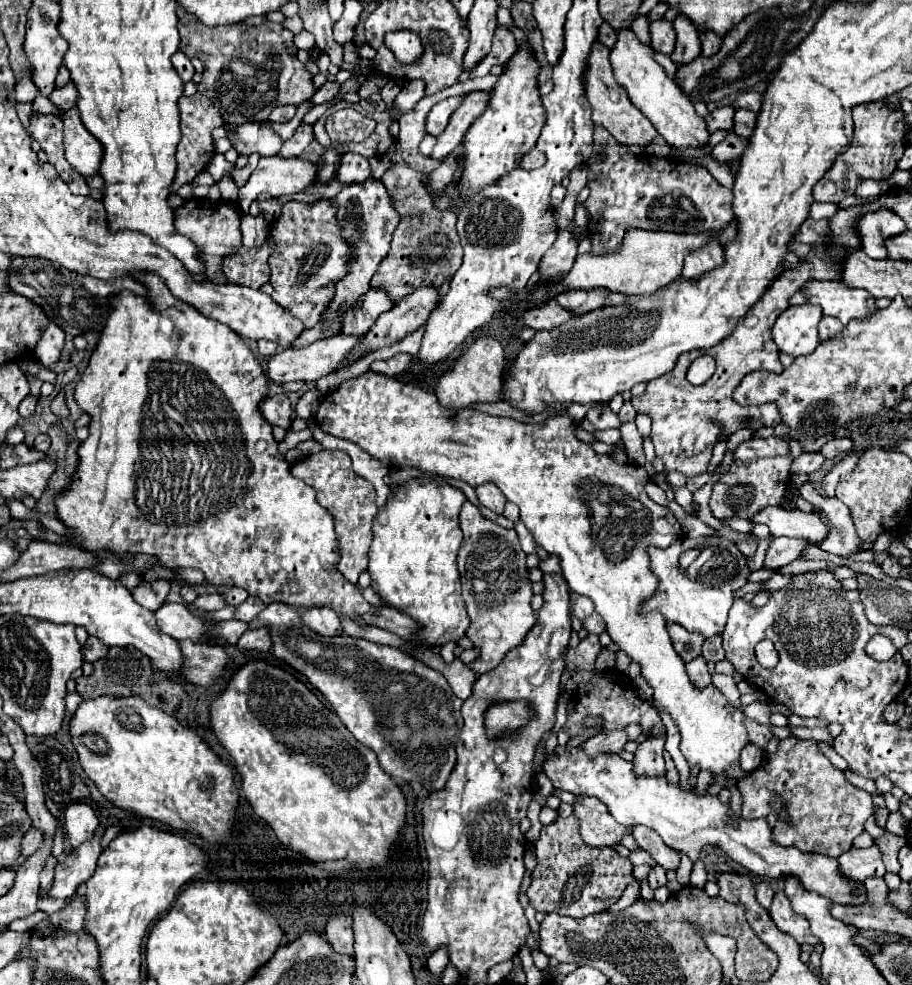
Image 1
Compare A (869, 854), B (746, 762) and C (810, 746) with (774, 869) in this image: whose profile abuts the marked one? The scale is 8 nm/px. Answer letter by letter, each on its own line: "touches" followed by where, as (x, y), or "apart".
A: touches (842, 875)
B: apart
C: touches (799, 848)

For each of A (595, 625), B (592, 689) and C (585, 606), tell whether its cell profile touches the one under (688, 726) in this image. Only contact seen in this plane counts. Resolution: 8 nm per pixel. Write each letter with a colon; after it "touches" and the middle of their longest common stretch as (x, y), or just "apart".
A: touches (601, 619)
B: touches (655, 707)
C: touches (589, 599)

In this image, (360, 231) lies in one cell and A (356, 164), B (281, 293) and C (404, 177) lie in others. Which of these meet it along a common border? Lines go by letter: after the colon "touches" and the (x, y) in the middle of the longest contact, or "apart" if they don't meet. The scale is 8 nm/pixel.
A: touches (358, 181)
B: touches (345, 264)
C: touches (385, 256)

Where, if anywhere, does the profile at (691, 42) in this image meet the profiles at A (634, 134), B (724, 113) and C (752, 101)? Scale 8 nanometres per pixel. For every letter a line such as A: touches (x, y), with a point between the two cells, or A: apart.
A: apart
B: apart
C: apart

